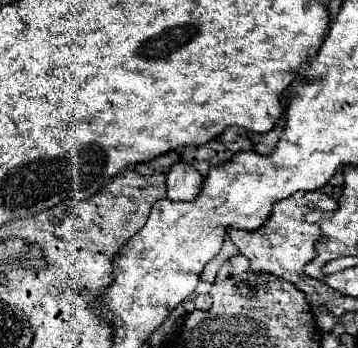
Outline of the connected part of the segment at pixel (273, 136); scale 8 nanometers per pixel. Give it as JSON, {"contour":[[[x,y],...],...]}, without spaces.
{"contour":[[[275,126],[271,132],[265,132],[265,134],[247,132],[247,136],[249,136],[249,140],[253,142],[253,150],[255,150],[255,152],[259,152],[259,154],[269,154],[271,148],[275,148],[281,130],[283,130],[281,126]]]}

